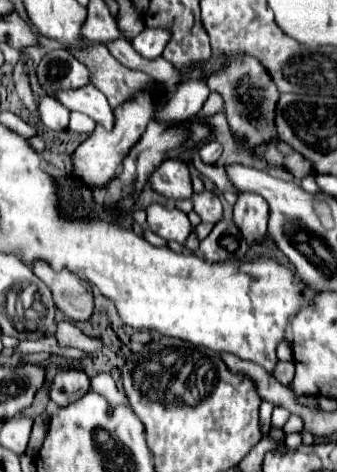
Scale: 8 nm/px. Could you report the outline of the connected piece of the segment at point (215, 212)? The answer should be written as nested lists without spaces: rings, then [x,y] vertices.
[[[212,191],[194,193],[194,209],[204,223],[214,225],[214,223],[222,221],[222,201]]]

